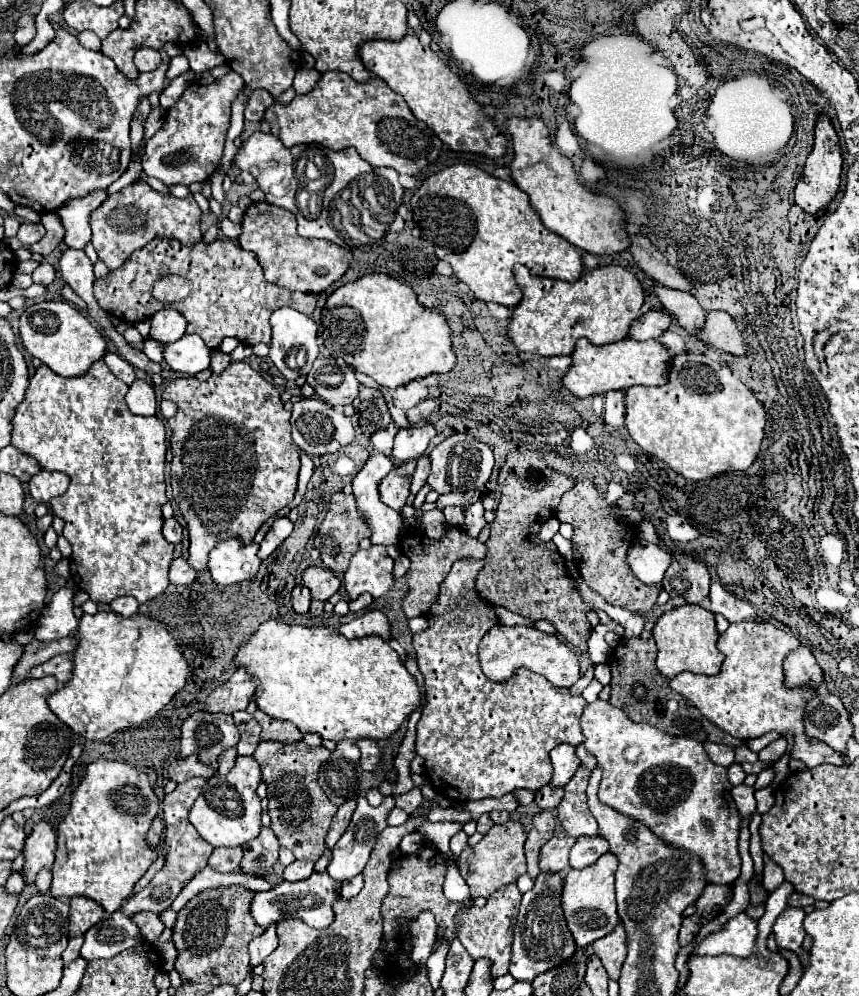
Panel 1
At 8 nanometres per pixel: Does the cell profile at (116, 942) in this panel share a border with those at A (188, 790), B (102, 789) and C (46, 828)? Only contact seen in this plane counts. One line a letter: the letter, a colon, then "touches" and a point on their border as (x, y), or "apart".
A: touches (124, 913)
B: touches (113, 911)
C: apart

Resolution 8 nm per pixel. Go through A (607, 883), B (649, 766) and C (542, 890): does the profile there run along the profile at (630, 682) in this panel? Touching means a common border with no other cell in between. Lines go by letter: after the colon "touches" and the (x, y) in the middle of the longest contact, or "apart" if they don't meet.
A: apart
B: touches (653, 725)
C: apart

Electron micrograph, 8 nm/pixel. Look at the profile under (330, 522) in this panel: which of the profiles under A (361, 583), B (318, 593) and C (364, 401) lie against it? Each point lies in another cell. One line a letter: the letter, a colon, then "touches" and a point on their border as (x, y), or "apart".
A: touches (350, 559)
B: touches (328, 568)
C: apart

